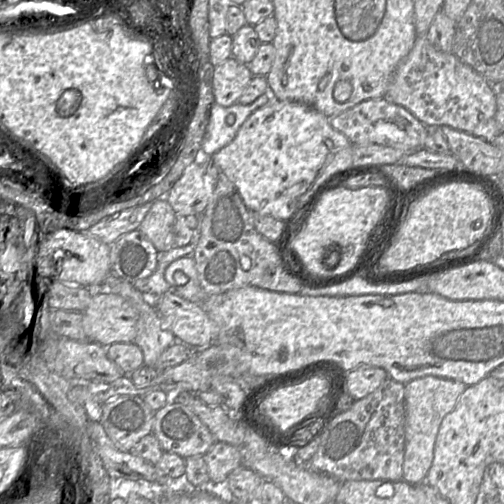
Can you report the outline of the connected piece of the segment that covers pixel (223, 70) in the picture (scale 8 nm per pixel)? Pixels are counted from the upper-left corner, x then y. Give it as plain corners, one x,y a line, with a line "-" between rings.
233,56
214,66
215,103
224,107
237,103
252,77
248,65
239,62

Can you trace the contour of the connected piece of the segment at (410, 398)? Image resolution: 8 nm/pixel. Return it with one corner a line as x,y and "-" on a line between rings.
437,376
415,378
404,385
405,448
403,480
416,485
426,481
433,461
434,443
443,418
453,410
466,385
458,380

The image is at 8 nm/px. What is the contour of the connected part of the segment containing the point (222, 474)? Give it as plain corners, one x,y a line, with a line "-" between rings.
216,442
203,457
213,482
227,480
229,474
243,464
241,448
225,442

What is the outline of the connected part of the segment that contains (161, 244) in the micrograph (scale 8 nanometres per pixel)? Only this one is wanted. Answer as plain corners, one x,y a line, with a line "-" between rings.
166,198
155,200
139,226
139,230
154,245
158,252
170,250
173,246
173,227
177,219

